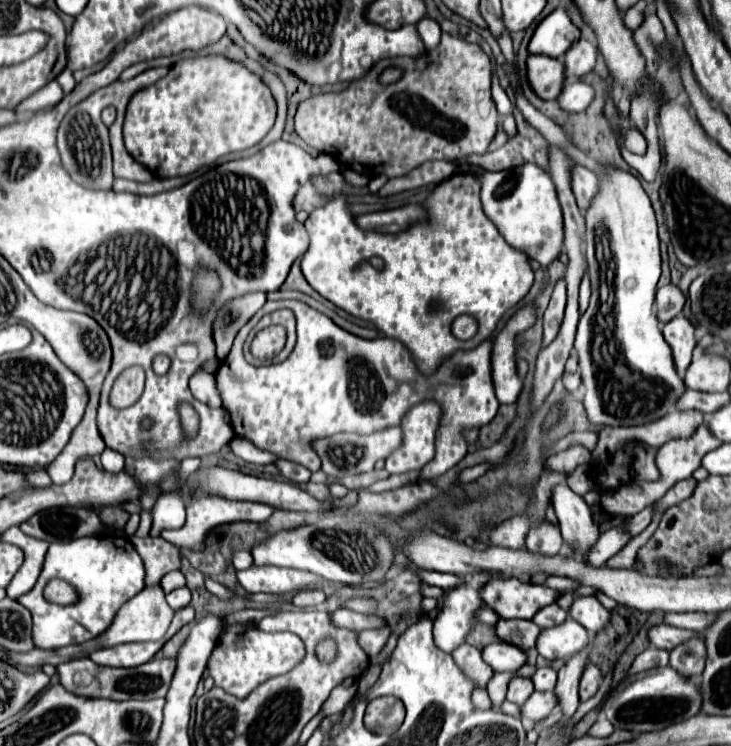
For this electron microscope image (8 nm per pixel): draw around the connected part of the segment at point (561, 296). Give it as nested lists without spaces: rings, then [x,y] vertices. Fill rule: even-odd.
[[[558,279],[550,305],[544,311],[544,345],[548,345],[556,337],[556,333],[562,325],[564,307],[566,307],[566,285],[564,285],[564,279]]]

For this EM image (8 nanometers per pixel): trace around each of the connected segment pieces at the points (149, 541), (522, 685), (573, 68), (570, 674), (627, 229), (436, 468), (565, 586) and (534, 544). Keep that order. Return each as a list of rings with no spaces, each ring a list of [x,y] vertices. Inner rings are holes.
[[[132,537],[132,543],[146,567],[146,585],[160,583],[160,579],[174,569],[180,569],[180,553],[162,537]]]
[[[516,677],[510,681],[510,687],[508,687],[508,693],[506,693],[506,699],[516,703],[516,705],[522,705],[528,695],[532,695],[534,691],[534,685],[530,679],[522,679],[522,677]]]
[[[584,31],[580,41],[568,49],[566,57],[566,75],[586,75],[596,67],[596,59],[598,59],[598,49],[596,49],[596,41]]]
[[[582,651],[576,657],[570,657],[566,661],[566,665],[558,671],[554,695],[558,699],[558,707],[564,715],[564,719],[570,719],[580,705],[580,701],[578,701],[578,681],[580,681],[580,673],[584,671],[586,659],[588,659],[588,651]]]
[[[608,167],[608,177],[604,181],[600,181],[600,193],[594,199],[596,201],[592,201],[590,209],[584,215],[586,217],[586,259],[588,259],[588,277],[590,277],[590,283],[592,283],[592,297],[590,297],[590,307],[580,317],[576,343],[574,343],[574,351],[578,353],[580,377],[582,377],[582,385],[584,385],[584,401],[582,403],[586,407],[588,421],[592,425],[642,425],[642,423],[656,421],[658,417],[662,417],[670,409],[674,409],[678,397],[684,393],[684,381],[676,375],[670,345],[662,337],[662,331],[660,331],[660,325],[658,325],[660,321],[658,321],[656,309],[654,309],[656,283],[660,279],[660,239],[658,239],[658,231],[656,231],[656,217],[654,217],[654,209],[650,205],[648,195],[644,193],[640,181],[632,173],[626,173],[626,171],[620,171],[620,169],[610,169]]]
[[[266,301],[254,317],[260,321],[264,313],[276,309],[290,309],[296,315],[298,341],[290,357],[270,367],[246,363],[242,347],[248,331],[242,327],[230,355],[216,373],[218,391],[232,417],[236,435],[250,439],[262,449],[296,461],[310,471],[318,471],[320,459],[310,447],[314,439],[342,431],[374,433],[398,425],[412,405],[424,399],[436,399],[444,405],[444,425],[438,431],[438,451],[434,459],[421,469],[422,480],[428,481],[452,469],[468,453],[462,429],[488,425],[498,413],[500,403],[492,383],[492,339],[472,351],[458,351],[452,359],[444,361],[436,375],[424,377],[400,341],[388,337],[372,341],[356,337],[302,301]]]
[[[550,575],[546,579],[546,585],[552,587],[552,589],[558,589],[558,591],[574,591],[580,587],[580,583],[576,583],[574,579],[568,579],[568,577],[560,577],[560,575]]]
[[[548,521],[542,523],[540,527],[532,529],[526,537],[526,549],[530,553],[536,553],[536,555],[544,555],[544,557],[554,557],[560,553],[560,547],[562,547],[562,535],[560,535],[560,529],[550,525]]]

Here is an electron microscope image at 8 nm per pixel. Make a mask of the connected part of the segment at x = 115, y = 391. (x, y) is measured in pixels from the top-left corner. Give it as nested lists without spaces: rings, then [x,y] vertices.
[[[130,367],[126,369],[118,381],[112,387],[110,393],[110,403],[118,409],[130,407],[132,403],[138,401],[140,393],[143,393],[145,387],[145,373],[141,367]]]

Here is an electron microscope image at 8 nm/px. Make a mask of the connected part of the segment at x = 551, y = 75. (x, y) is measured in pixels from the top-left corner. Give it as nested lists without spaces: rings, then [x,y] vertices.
[[[548,55],[528,57],[528,81],[542,99],[558,99],[564,87],[564,61]]]

